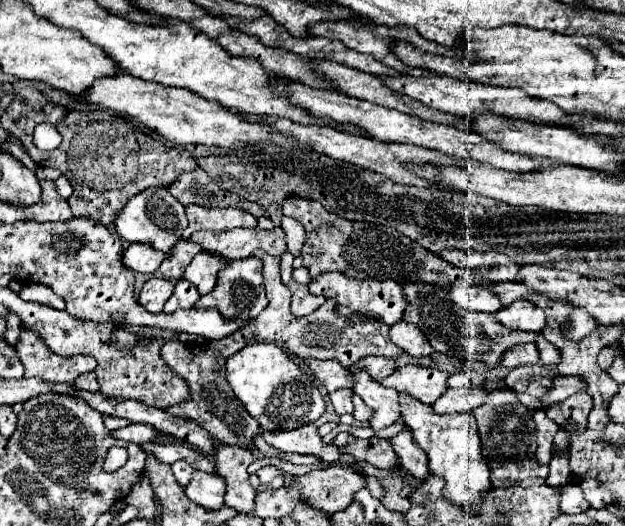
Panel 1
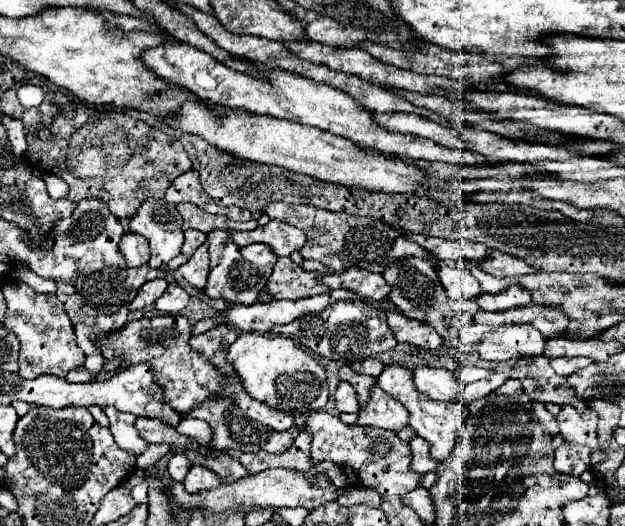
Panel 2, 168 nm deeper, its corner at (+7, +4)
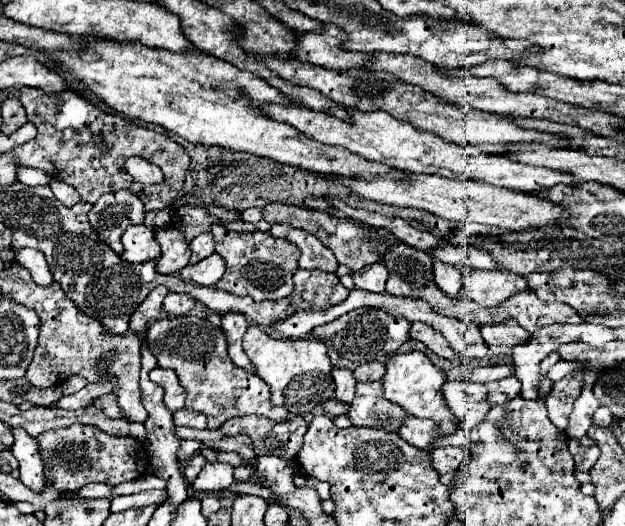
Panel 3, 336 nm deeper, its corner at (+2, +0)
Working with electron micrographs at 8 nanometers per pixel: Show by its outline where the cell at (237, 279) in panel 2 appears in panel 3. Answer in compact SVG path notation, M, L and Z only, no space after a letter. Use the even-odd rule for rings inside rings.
M213 225L211 233L215 237L215 249L225 259L227 267L219 283L215 283L217 289L233 295L249 295L257 303L265 299L283 299L293 293L293 273L299 269L299 249L293 243L263 231L229 231L223 225Z

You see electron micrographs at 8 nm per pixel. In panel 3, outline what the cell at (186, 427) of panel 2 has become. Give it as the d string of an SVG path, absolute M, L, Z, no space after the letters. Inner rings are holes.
M187 407L175 411L175 413L173 413L173 421L175 421L177 427L183 427L183 425L187 425L187 427L197 427L197 429L205 429L205 427L207 427L205 415L203 415L203 413L195 413L193 409L187 409Z

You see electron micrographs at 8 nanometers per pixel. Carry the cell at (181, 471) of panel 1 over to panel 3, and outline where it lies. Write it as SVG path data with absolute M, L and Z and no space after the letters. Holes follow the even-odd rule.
M195 453L191 459L187 459L187 463L185 463L185 471L183 471L187 483L195 481L195 477L199 475L199 471L203 469L205 463L207 463L207 459L205 459L201 453Z

